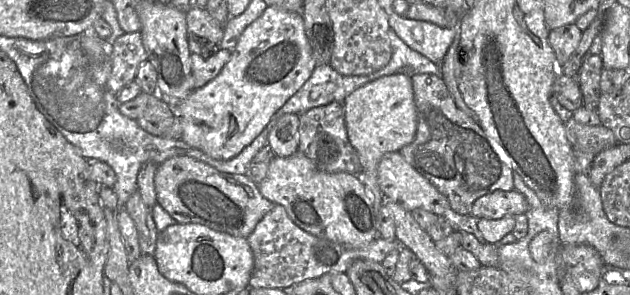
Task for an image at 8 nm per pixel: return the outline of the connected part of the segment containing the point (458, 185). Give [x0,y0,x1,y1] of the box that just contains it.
[399,74,514,215]

